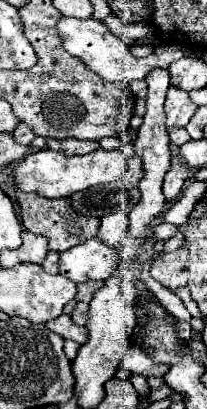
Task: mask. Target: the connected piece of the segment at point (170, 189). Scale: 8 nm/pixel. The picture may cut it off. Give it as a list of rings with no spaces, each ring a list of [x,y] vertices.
[[[171,154],[171,168],[169,168],[169,172],[165,174],[165,182],[163,182],[163,194],[165,194],[165,198],[167,198],[169,202],[175,202],[177,196],[181,194],[183,184],[185,184],[185,180],[189,178],[189,170],[191,170],[191,168],[185,166],[183,158]]]

